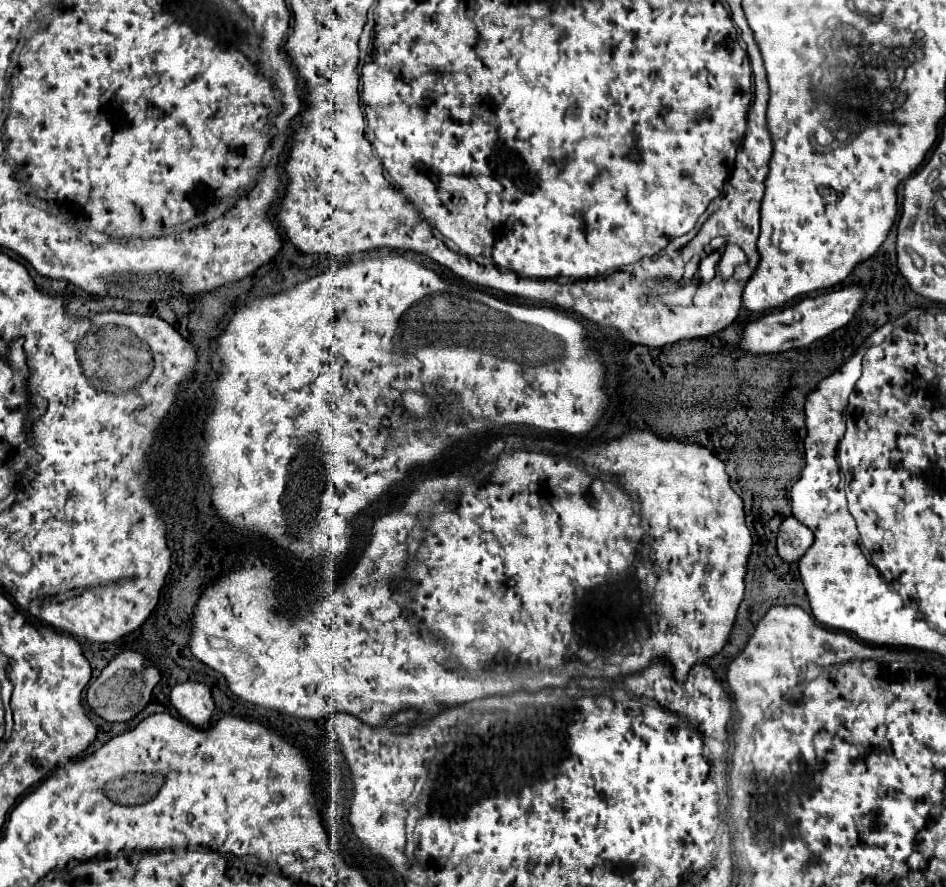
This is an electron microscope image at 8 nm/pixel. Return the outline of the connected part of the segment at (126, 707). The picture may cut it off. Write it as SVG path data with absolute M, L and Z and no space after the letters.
M123 650L103 668L99 678L89 686L87 704L95 710L95 714L109 722L127 722L147 706L151 692L159 684L159 680L161 672L149 658L145 658L137 650Z

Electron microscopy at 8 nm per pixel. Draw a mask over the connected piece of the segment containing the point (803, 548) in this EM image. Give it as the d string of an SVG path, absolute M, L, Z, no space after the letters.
M795 516L783 520L777 536L777 552L785 562L799 562L813 544L813 532Z

